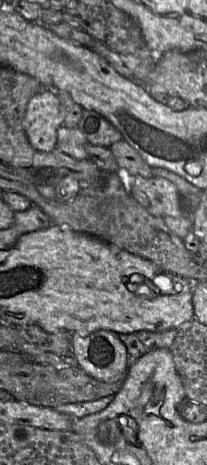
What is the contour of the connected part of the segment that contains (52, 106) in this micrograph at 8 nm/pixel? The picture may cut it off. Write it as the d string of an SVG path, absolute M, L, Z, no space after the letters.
M45 88L35 94L24 116L24 130L31 146L41 152L55 150L61 125L63 113L56 91Z

